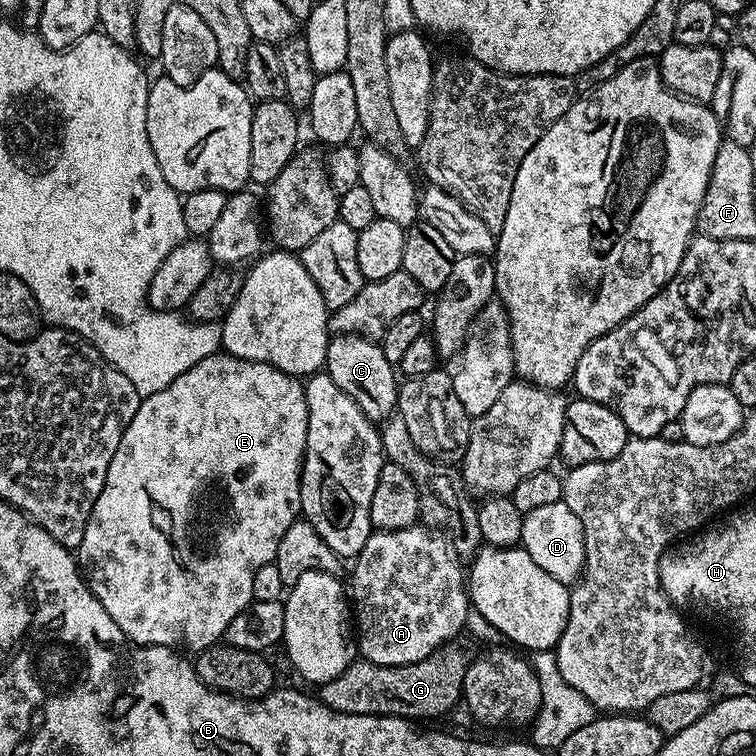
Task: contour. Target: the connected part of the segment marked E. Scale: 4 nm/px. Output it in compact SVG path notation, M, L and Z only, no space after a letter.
M227 354L202 358L202 362L178 374L168 386L158 390L158 394L150 394L141 399L134 418L124 428L118 450L114 450L114 458L110 458L102 494L98 494L94 510L90 510L90 518L86 522L86 530L78 549L78 567L85 584L92 591L92 596L102 604L106 614L114 618L118 630L122 630L122 634L131 643L173 650L189 648L192 654L199 654L205 648L213 647L223 637L230 622L234 622L240 611L252 603L254 574L258 574L262 566L275 561L282 534L300 512L300 469L307 425L308 407L304 398L304 384L297 377L288 376L269 364L239 360Z

